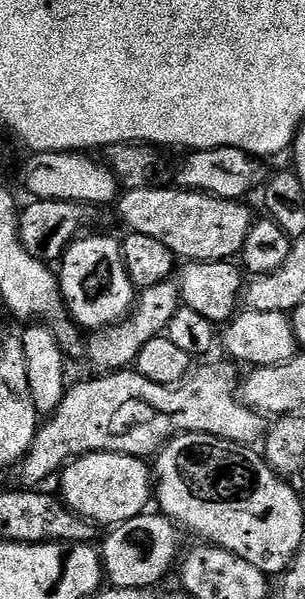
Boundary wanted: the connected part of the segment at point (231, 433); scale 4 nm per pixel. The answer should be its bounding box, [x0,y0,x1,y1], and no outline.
[19,360,267,488]

